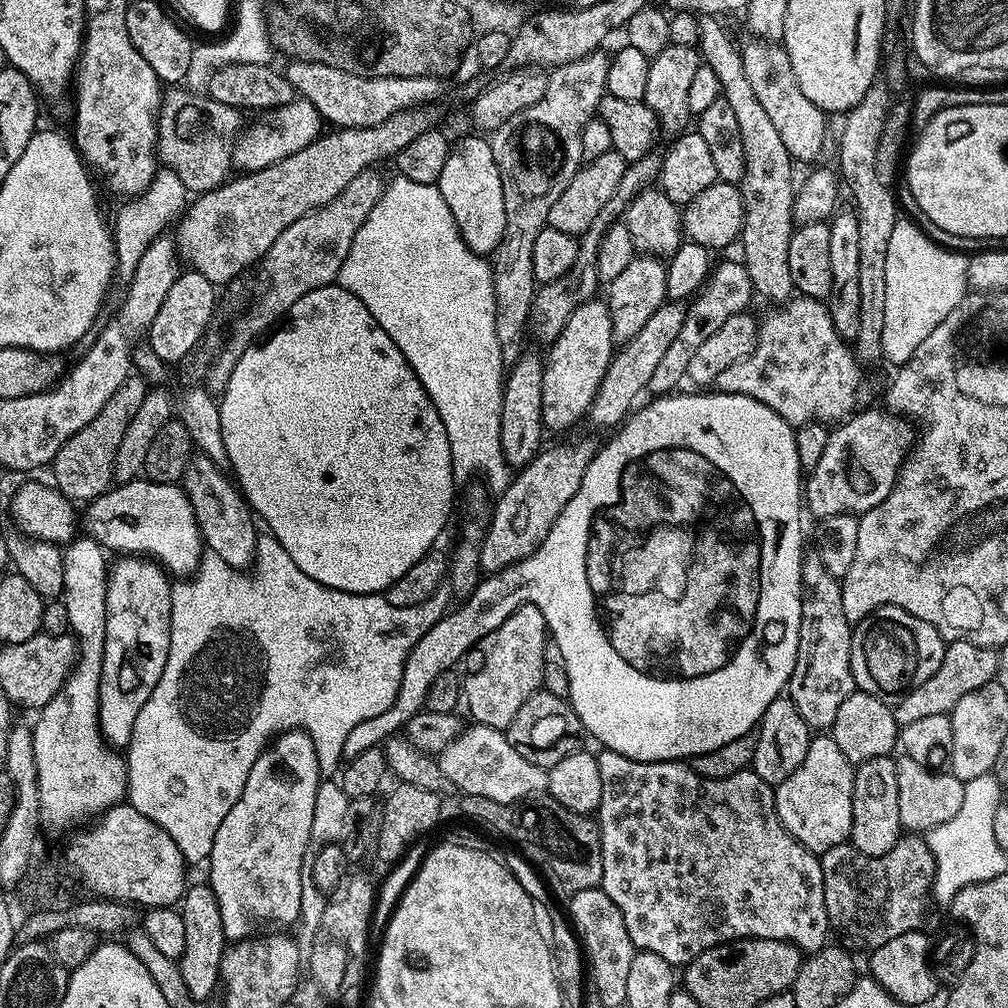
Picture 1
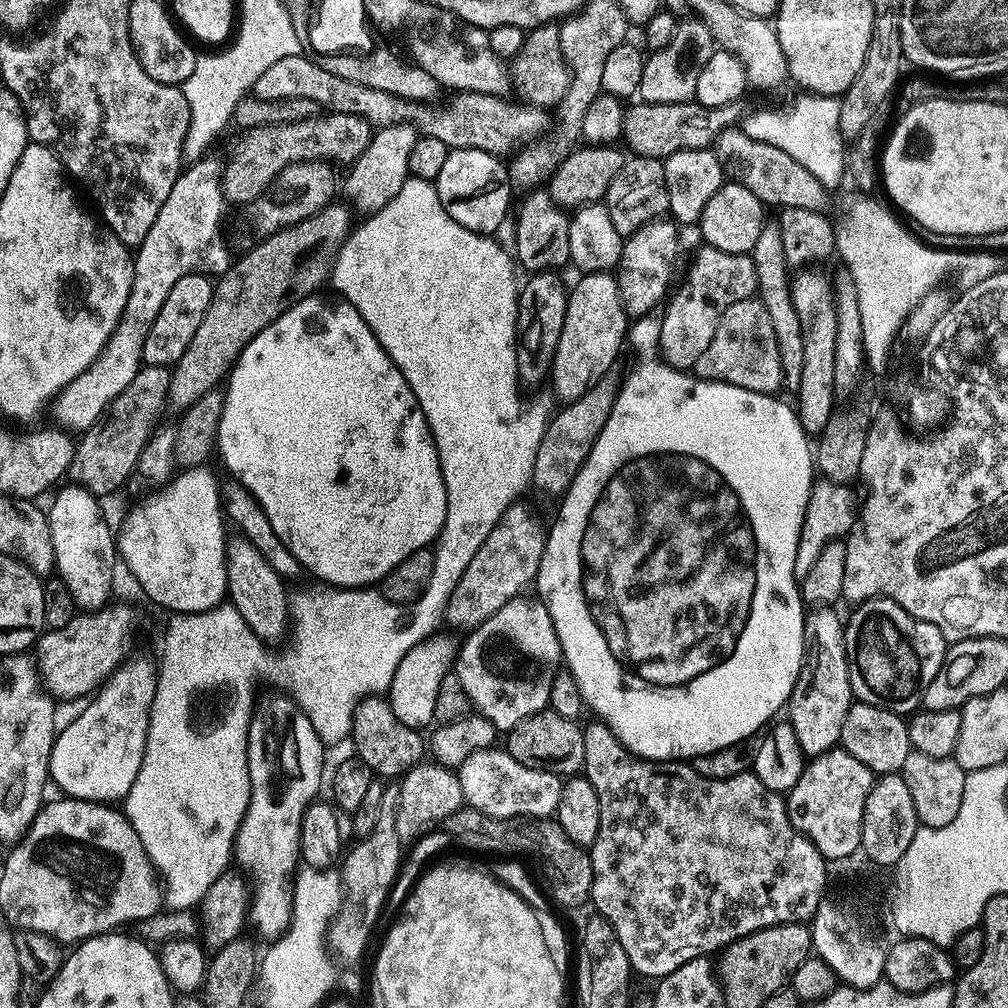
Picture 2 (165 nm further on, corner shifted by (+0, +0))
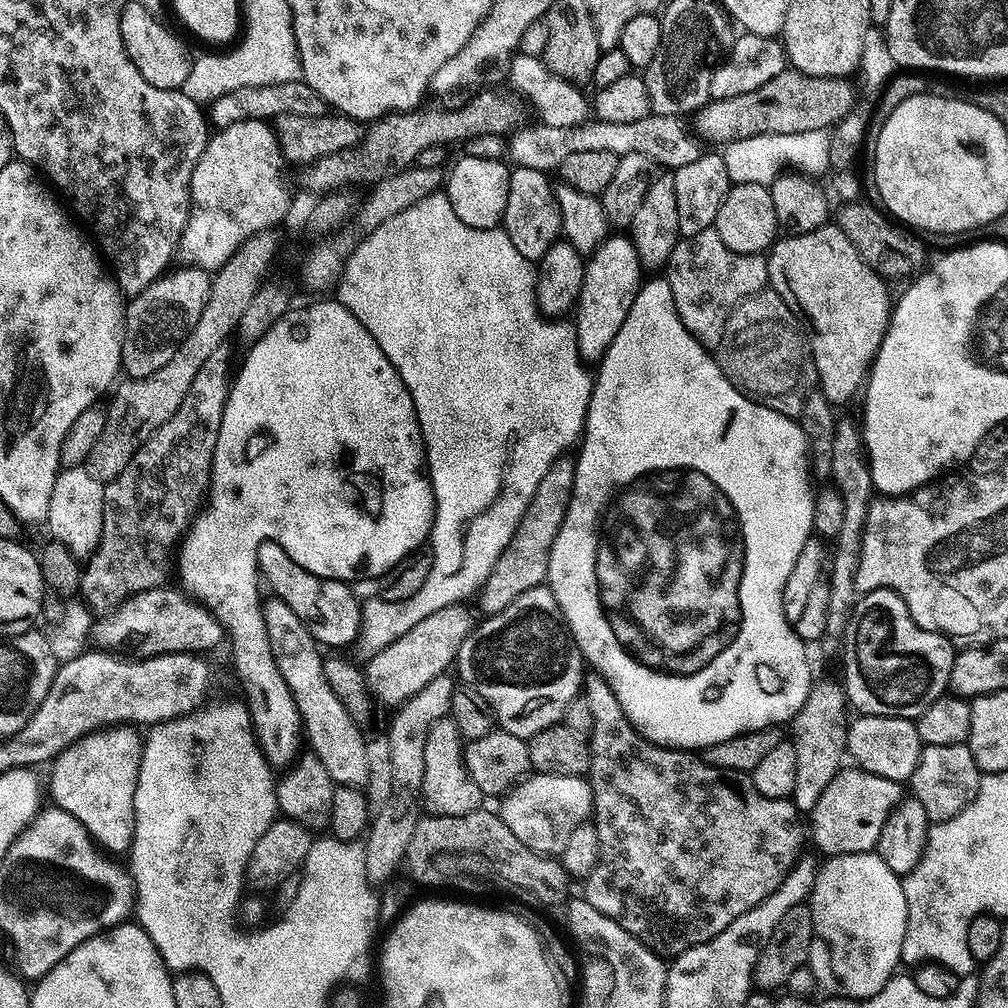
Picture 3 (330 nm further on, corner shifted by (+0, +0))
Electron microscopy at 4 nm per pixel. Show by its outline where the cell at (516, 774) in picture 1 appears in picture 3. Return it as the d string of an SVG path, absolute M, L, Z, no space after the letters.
M528 774L508 789L500 801L498 815L510 826L514 838L546 856L559 857L560 852L566 850L566 842L570 842L570 834L592 816L592 787L583 776Z

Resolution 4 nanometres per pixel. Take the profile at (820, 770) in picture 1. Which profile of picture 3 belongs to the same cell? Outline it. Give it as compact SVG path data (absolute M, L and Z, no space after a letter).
M855 766L841 767L840 773L830 782L830 786L826 786L826 790L822 790L822 798L818 798L811 810L811 843L813 840L824 851L825 857L873 851L890 810L902 798L900 788L901 781L863 772Z

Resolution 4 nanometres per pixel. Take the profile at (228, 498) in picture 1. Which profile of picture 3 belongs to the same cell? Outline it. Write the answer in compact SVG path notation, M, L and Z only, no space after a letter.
M268 598L259 619L264 625L264 637L270 642L270 650L274 662L278 662L278 671L286 678L286 686L290 686L290 694L298 706L300 723L306 744L311 755L317 756L326 766L326 774L330 774L333 785L350 784L363 786L366 782L366 736L360 733L358 720L347 712L339 697L334 694L323 673L325 657L321 645L306 630L302 618L286 606L286 602Z

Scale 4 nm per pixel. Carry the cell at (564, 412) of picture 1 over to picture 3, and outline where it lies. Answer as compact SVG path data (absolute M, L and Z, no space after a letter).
M609 235L608 239L603 240L596 251L587 257L582 290L574 305L576 346L582 361L599 362L604 359L610 342L614 342L614 334L618 334L618 330L622 330L622 322L626 322L626 314L641 283L640 259L636 254L636 247L627 235Z

